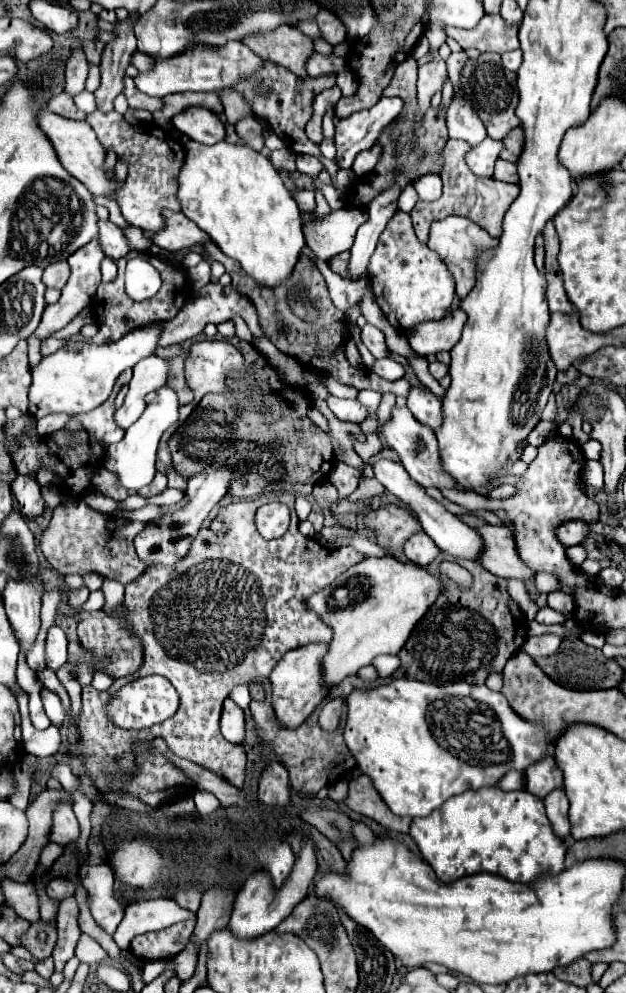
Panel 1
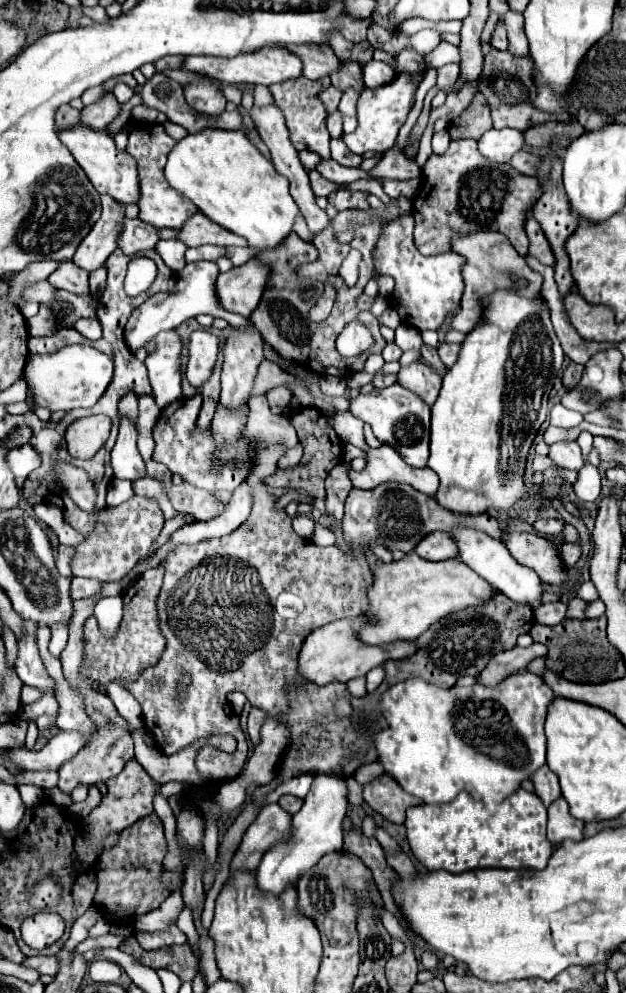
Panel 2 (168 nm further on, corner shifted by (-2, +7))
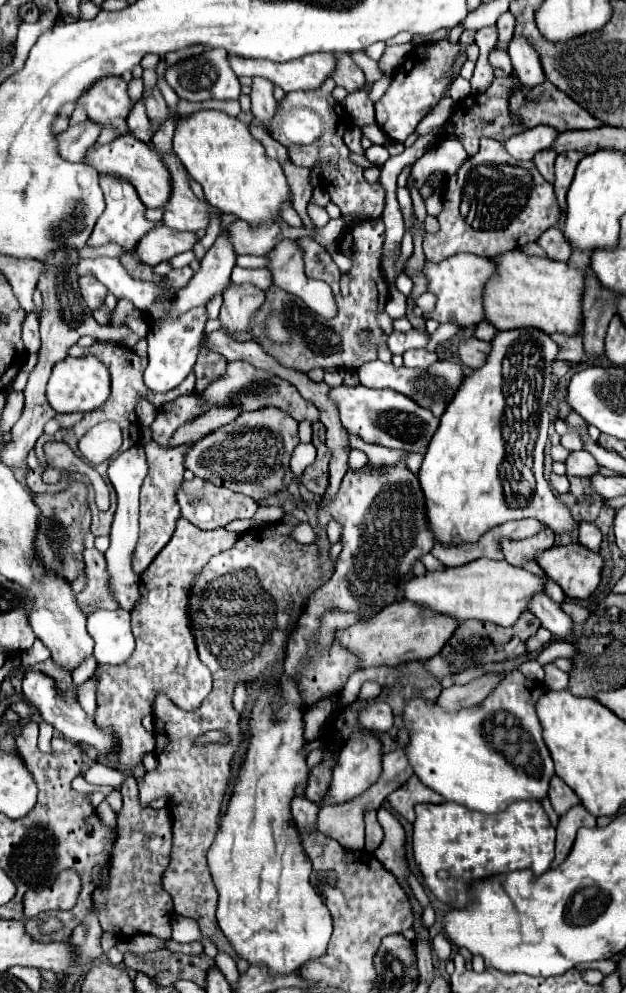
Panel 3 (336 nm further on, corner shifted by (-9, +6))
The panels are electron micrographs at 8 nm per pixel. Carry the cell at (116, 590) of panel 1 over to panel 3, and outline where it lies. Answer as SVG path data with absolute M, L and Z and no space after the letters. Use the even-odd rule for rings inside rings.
M122 609L92 613L88 633L94 639L94 657L100 665L122 665L134 651L130 615Z

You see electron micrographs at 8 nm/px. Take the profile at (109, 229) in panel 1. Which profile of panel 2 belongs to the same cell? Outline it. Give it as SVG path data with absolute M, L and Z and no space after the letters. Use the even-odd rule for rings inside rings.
M125 218L123 230L121 230L119 238L117 238L117 246L119 246L119 250L123 254L135 256L139 252L153 250L155 244L157 244L157 240L159 240L157 228L153 228L151 224L145 224L139 218L135 218L135 220Z

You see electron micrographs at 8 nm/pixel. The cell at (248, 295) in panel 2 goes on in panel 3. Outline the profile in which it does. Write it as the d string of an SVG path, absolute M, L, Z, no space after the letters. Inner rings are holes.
M284 239L276 245L270 257L270 271L274 285L300 297L314 313L330 319L336 315L336 299L324 297L324 281L310 281L304 275L302 249L296 241Z

